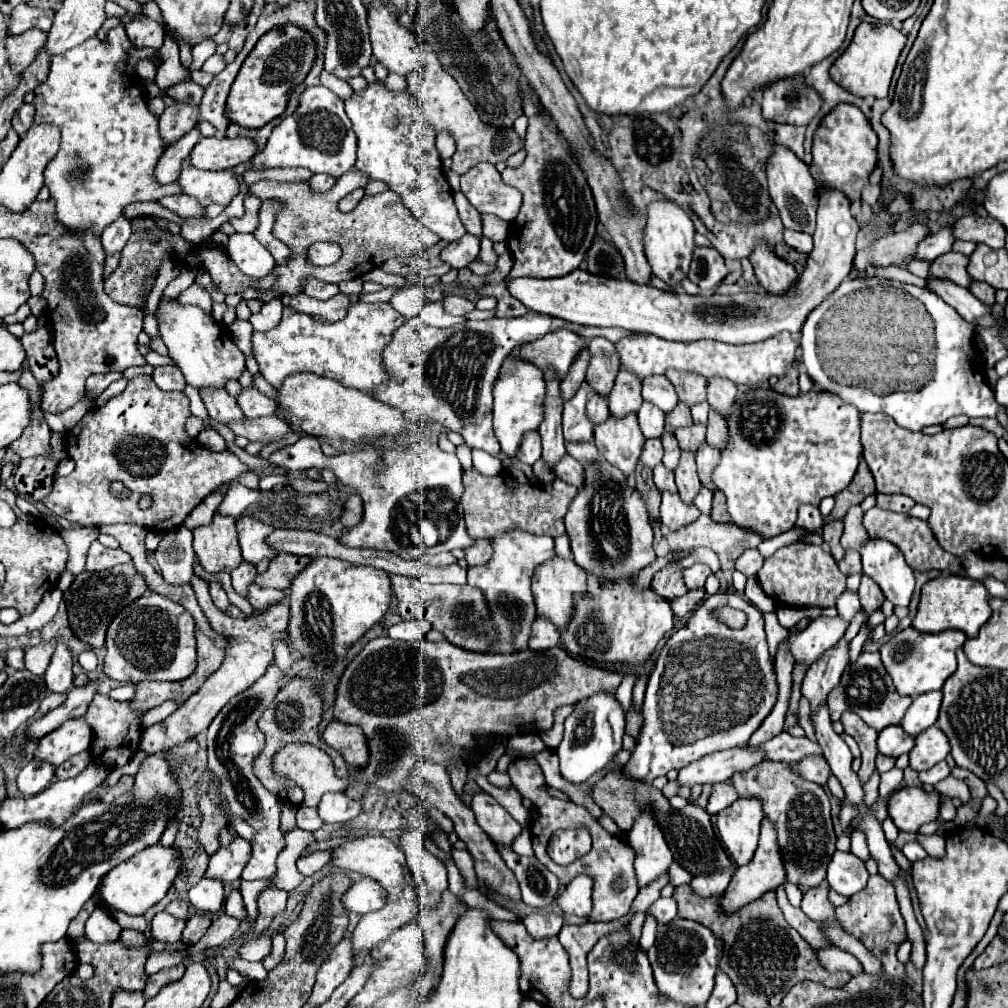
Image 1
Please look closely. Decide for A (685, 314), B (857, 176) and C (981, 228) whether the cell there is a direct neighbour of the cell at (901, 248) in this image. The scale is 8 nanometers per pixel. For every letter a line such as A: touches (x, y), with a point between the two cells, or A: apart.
A: touches (854, 256)
B: apart
C: apart

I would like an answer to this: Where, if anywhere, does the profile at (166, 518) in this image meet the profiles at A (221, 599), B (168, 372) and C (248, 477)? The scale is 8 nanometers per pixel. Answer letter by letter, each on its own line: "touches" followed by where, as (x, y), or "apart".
A: apart
B: touches (161, 388)
C: touches (240, 475)

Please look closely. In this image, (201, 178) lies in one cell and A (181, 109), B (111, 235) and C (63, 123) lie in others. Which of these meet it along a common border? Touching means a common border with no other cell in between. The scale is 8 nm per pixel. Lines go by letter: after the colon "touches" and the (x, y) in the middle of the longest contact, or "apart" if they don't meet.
A: apart
B: apart
C: touches (180, 187)

